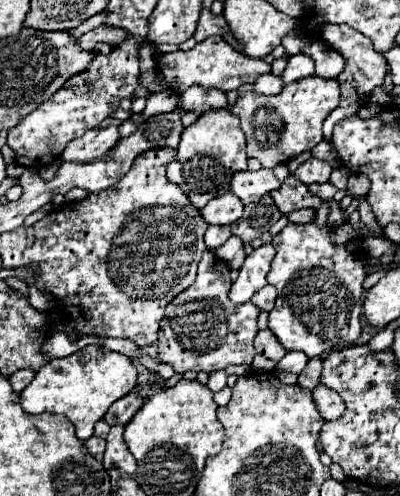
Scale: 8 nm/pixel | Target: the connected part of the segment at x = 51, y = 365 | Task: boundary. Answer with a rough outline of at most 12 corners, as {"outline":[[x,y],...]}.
{"outline":[[87,345],[41,367],[27,413],[57,413],[81,441],[137,383],[129,357]]}

